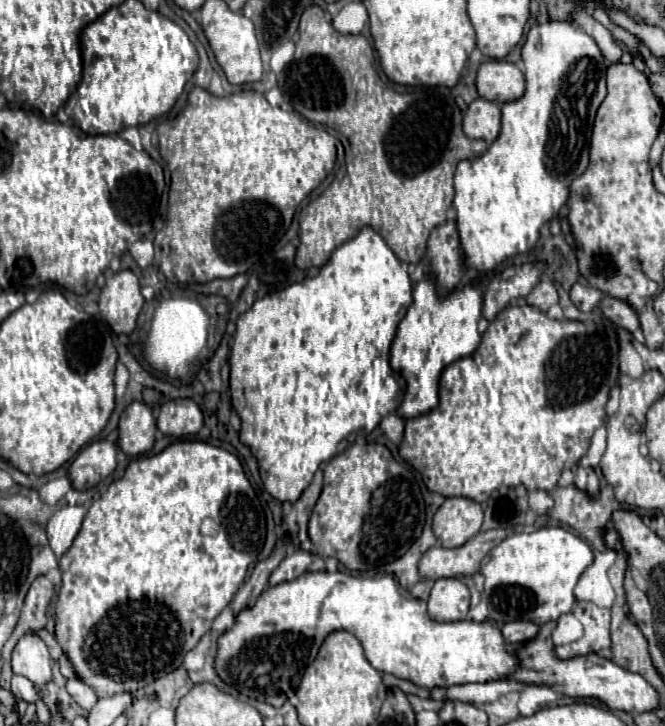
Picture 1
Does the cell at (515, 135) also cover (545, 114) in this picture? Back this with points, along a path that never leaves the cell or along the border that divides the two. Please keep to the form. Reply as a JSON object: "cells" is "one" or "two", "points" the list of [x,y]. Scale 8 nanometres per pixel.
{"cells":"one","points":[[519,123],[530,128]]}

